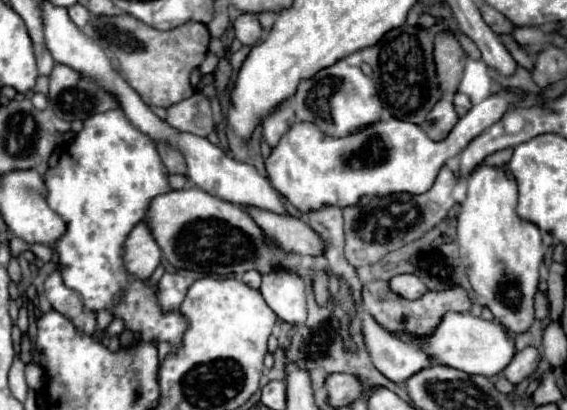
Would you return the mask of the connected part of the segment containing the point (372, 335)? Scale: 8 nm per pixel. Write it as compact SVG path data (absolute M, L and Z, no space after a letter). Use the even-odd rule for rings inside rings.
M357 311L357 319L361 321L365 345L369 349L373 365L393 383L405 385L409 377L429 365L427 357L423 357L419 349L395 339L395 335L391 335L389 331L383 331L383 327L375 323L371 315Z

